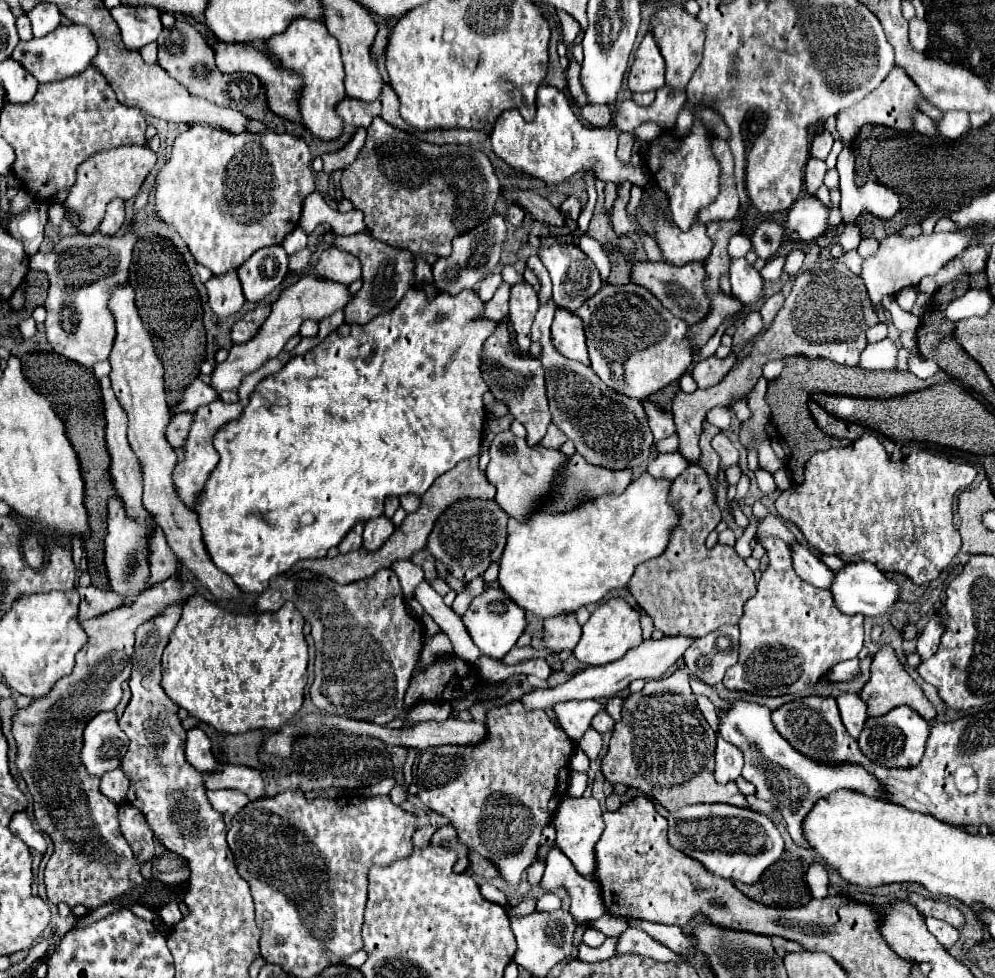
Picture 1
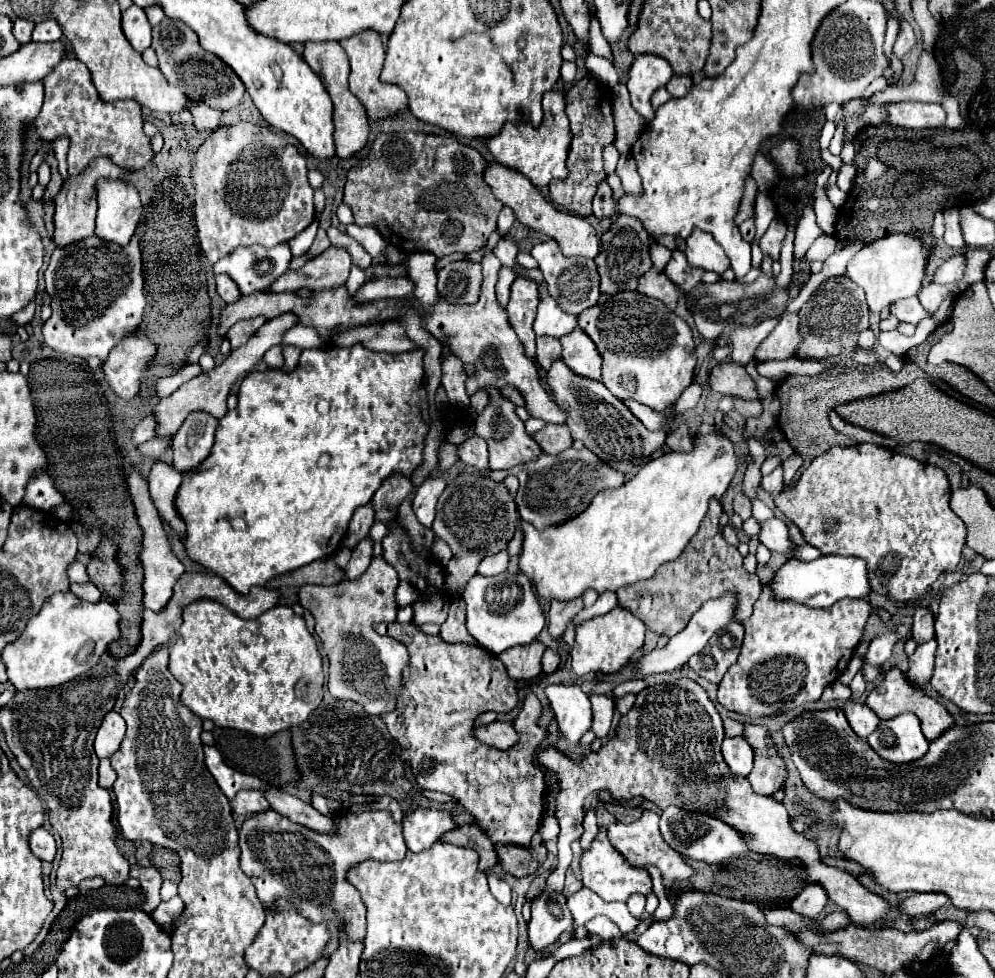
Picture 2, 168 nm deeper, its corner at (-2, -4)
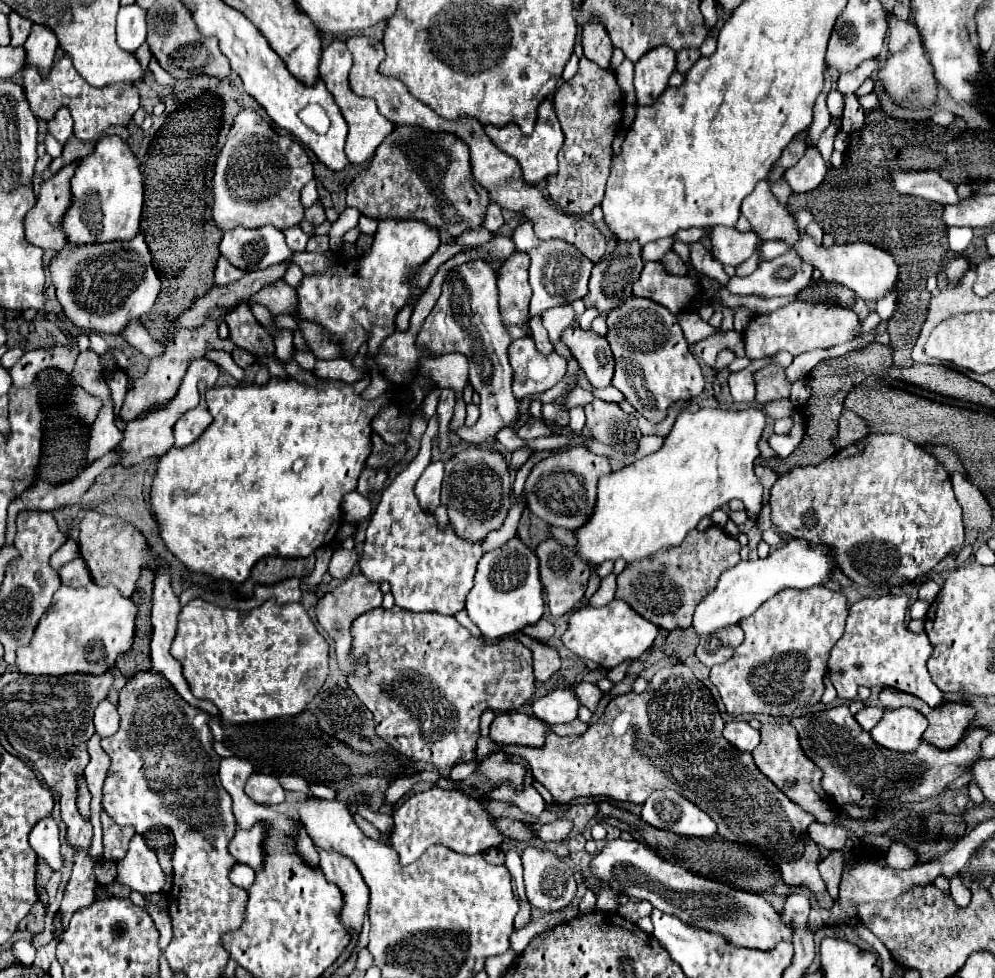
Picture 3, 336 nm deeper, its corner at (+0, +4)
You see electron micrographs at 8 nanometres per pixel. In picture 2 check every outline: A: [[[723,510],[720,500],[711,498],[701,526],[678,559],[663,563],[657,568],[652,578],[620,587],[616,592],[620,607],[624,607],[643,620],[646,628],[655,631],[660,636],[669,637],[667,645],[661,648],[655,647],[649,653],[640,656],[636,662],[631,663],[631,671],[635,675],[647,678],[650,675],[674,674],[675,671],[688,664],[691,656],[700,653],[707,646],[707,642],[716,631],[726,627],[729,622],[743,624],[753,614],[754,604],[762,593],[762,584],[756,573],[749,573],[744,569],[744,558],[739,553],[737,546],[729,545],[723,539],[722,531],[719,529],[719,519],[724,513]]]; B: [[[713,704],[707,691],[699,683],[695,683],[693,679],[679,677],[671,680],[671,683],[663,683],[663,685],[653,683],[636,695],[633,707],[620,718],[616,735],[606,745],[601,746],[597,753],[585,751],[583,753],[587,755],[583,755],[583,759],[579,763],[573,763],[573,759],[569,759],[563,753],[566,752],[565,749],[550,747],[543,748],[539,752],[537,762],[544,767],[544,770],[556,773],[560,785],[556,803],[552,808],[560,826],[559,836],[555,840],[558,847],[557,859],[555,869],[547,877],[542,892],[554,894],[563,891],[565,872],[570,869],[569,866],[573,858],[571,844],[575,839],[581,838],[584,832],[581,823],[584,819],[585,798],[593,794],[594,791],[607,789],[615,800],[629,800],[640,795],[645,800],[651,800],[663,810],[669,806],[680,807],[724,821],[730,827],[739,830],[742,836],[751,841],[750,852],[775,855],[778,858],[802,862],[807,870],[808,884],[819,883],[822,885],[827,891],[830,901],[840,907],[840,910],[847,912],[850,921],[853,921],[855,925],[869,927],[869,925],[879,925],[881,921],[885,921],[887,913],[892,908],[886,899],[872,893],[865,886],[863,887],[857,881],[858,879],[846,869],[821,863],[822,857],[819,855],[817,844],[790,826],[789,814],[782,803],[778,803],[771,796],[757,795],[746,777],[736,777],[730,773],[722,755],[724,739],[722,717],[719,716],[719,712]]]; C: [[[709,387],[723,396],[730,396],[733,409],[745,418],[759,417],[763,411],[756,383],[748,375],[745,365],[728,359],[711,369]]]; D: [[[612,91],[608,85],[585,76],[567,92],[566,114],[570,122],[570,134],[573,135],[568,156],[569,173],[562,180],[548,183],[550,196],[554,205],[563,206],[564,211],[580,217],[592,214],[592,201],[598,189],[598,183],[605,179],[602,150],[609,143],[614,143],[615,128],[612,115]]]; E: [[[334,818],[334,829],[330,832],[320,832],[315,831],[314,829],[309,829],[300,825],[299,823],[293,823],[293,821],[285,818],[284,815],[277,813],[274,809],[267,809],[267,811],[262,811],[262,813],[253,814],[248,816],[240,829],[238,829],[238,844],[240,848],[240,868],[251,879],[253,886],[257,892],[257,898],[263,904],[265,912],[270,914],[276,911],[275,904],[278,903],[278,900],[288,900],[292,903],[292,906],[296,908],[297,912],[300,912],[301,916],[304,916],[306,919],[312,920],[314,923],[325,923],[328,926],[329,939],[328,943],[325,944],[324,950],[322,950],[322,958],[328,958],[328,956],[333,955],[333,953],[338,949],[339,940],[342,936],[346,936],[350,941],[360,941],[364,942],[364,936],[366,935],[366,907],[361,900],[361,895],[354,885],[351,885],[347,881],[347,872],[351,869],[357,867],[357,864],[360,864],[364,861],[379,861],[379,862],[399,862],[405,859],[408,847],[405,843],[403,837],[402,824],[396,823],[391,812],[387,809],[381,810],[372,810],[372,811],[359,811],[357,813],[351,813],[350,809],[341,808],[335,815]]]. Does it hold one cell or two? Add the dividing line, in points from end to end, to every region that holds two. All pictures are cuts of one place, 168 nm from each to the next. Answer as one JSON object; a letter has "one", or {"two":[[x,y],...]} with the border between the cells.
{"A":{"two":[[732,621],[735,597],[725,593],[707,600],[687,624],[669,638]]},"B":"one","C":{"two":[[730,396],[736,395],[742,398],[759,399]]},"D":"one","E":"one"}

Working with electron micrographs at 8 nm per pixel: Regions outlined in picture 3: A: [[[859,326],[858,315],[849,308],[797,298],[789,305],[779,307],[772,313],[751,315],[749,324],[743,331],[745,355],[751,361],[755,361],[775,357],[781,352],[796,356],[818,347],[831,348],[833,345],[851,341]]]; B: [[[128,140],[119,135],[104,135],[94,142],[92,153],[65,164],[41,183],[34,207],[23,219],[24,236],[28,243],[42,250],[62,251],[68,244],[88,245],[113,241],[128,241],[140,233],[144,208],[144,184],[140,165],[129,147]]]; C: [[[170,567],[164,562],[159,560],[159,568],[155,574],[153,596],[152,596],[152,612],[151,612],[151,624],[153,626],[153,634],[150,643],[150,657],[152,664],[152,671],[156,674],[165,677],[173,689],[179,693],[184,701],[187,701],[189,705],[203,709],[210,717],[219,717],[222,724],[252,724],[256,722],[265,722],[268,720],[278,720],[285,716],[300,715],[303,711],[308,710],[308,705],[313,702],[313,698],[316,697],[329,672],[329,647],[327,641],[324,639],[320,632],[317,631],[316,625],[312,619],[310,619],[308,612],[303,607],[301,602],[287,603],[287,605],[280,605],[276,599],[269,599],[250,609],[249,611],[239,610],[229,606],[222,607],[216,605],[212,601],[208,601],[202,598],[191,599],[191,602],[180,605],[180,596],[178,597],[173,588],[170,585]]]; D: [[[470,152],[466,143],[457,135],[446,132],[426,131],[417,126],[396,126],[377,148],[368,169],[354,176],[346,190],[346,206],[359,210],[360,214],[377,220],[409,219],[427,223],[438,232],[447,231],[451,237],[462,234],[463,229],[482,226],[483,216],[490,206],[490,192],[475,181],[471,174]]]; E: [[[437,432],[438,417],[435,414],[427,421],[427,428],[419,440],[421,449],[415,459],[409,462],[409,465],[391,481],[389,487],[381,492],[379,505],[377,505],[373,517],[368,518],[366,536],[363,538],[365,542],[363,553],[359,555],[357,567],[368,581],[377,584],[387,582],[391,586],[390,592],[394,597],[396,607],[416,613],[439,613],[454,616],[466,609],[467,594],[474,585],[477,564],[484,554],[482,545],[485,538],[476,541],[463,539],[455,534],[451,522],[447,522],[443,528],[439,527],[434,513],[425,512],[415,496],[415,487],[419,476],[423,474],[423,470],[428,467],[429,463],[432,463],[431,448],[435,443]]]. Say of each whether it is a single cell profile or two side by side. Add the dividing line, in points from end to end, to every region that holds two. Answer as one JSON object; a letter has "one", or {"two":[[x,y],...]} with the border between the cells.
{"A":"one","B":{"two":[[75,162],[69,180],[70,205],[58,225],[68,243]]},"C":{"two":[[182,606],[170,654],[181,666],[192,693],[209,700],[218,709],[220,717]]},"D":"one","E":"one"}

